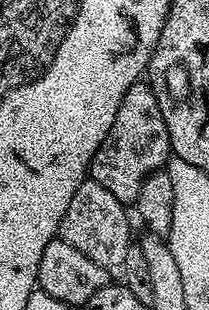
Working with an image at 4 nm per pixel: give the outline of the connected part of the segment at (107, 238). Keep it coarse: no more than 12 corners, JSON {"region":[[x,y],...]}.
{"region":[[77,186],[59,223],[69,242],[108,270],[133,246],[128,209],[105,186]]}

